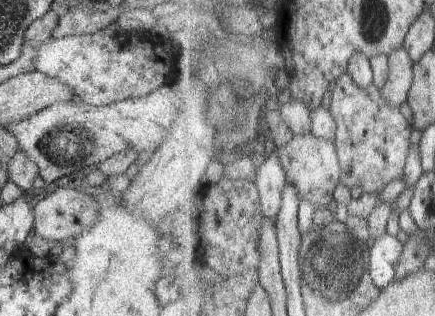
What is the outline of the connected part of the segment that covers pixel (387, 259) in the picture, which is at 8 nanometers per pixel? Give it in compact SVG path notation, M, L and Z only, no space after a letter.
M386 234L375 242L371 249L371 269L374 282L382 289L387 289L398 278L407 244L397 236Z

